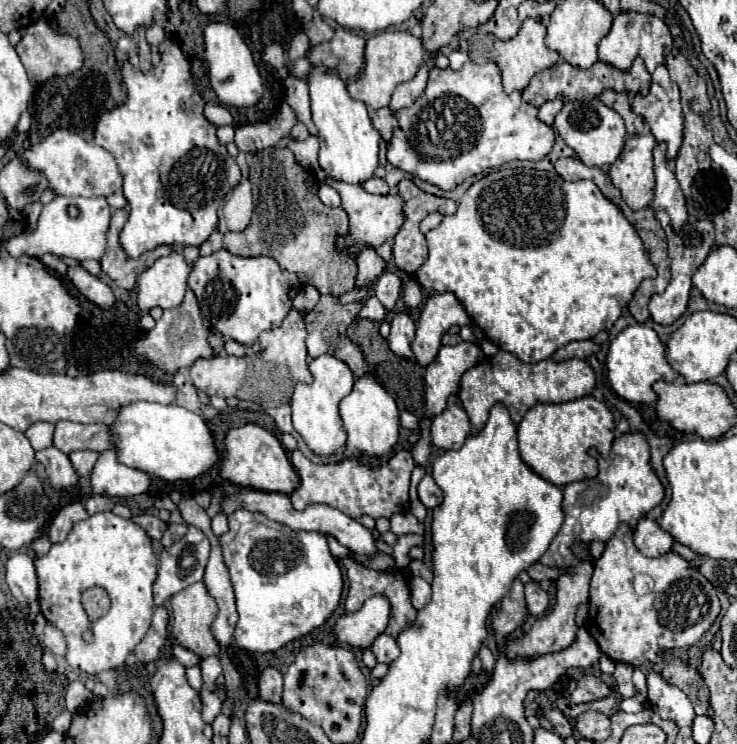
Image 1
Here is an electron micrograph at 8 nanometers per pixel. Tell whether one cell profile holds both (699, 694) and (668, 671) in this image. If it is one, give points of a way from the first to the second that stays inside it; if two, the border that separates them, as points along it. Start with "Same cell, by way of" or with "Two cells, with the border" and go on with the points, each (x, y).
Same cell, by way of (702, 689)

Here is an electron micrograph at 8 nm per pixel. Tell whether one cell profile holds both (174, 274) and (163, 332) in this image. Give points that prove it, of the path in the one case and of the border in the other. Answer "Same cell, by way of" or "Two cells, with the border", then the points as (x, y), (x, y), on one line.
Two cells, with the border (163, 309), (176, 308), (177, 306), (180, 306), (181, 302), (183, 302), (184, 300), (186, 291), (188, 289)

